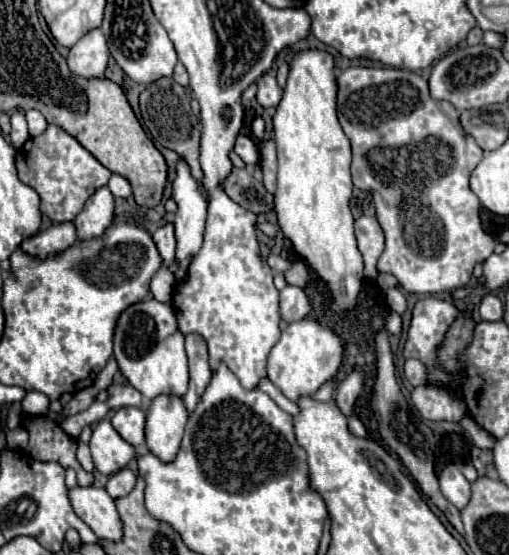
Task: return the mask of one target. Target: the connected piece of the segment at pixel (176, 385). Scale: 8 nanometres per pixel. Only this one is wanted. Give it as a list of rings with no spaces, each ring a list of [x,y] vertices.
[[[155,298],[133,304],[119,316],[115,330],[115,358],[129,384],[147,400],[161,394],[183,398],[189,388],[185,338],[179,336],[179,328],[175,328],[175,312],[171,312],[171,306],[157,302]]]

